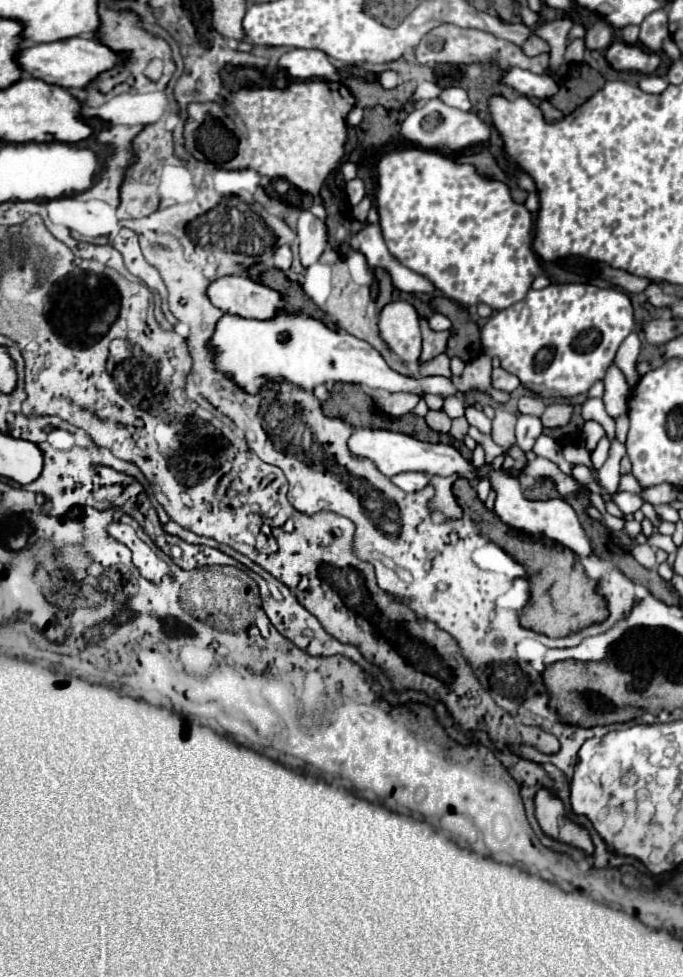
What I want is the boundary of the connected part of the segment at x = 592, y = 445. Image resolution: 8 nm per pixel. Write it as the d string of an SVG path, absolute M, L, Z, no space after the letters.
M586 421L584 429L582 429L582 439L584 439L586 449L588 449L590 453L596 449L598 441L600 441L604 435L606 435L606 433L604 433L604 429L602 429L600 423L596 423L596 421Z

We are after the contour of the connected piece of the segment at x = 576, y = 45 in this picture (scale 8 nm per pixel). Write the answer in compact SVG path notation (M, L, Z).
M576 39L576 41L568 43L564 57L566 57L568 63L582 63L582 59L584 59L584 51L586 51L586 47L584 47L584 39Z

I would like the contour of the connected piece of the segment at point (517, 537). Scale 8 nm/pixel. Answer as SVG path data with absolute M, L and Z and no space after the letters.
M474 499L474 521L478 523L480 535L488 535L492 543L496 543L500 549L504 549L508 555L512 555L524 569L530 583L530 601L524 605L520 613L520 625L524 629L532 629L536 633L542 633L546 637L566 637L570 633L576 633L582 627L588 627L592 623L604 621L608 617L606 603L600 595L594 591L594 581L584 575L584 569L578 561L578 557L572 551L566 551L558 543L550 543L546 539L532 539L528 535L516 533L514 529L506 527L494 511L488 511L484 505L478 511L478 501Z

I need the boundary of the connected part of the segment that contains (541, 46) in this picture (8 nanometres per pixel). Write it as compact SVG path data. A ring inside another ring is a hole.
M530 37L528 43L522 47L522 51L524 51L526 55L540 55L540 53L550 51L550 47L548 47L546 41L542 41L542 39L538 39L538 37Z

